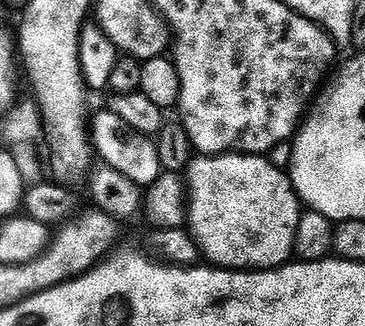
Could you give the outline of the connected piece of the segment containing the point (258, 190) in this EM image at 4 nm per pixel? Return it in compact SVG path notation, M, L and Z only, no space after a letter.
M229 153L196 157L187 164L186 186L190 198L187 200L186 227L200 246L201 256L211 266L226 271L275 271L293 258L296 236L302 231L302 204L289 172L279 171L270 160L263 155Z

